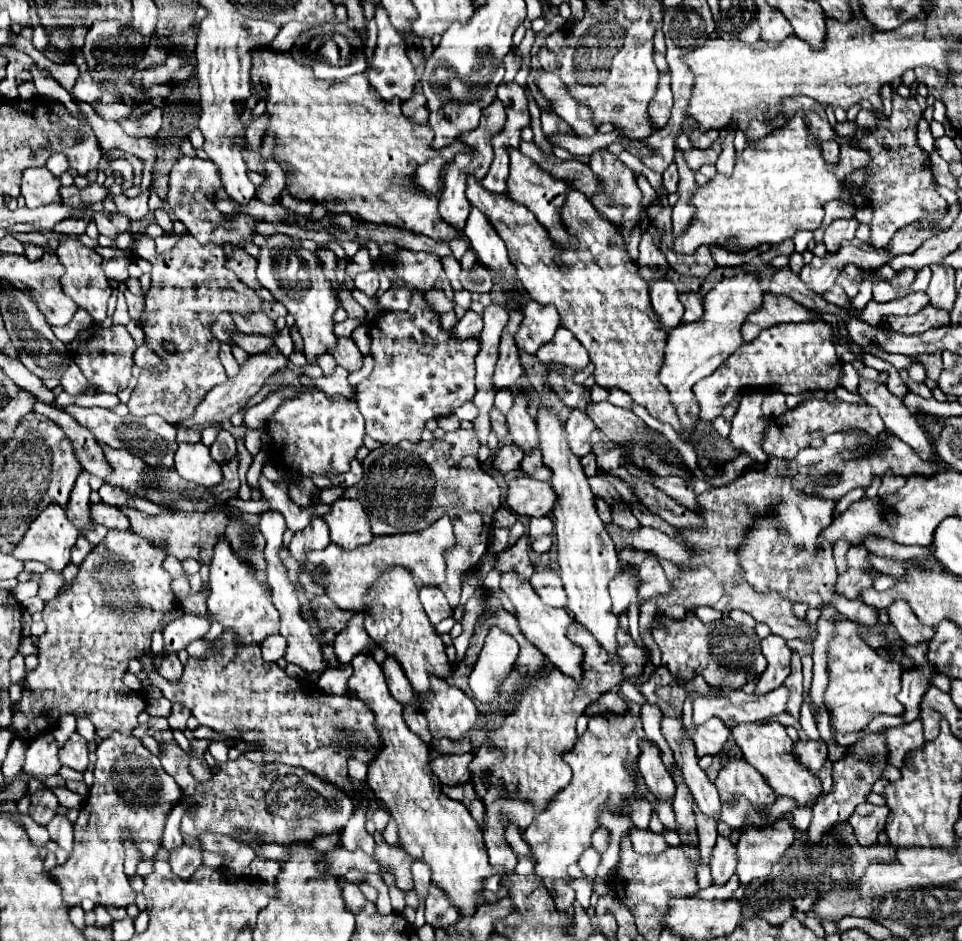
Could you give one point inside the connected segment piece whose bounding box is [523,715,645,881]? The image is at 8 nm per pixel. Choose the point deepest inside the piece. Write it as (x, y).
(604, 759)

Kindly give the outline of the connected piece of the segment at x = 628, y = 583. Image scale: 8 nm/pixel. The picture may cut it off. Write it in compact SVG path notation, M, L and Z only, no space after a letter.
M619 573L611 581L609 593L611 593L613 609L617 611L617 615L623 613L623 611L627 611L627 605L637 599L637 585L639 585L639 579L637 577L631 577L627 573Z

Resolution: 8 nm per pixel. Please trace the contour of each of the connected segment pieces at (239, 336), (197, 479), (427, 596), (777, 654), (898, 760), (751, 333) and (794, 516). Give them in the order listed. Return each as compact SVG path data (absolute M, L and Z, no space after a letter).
M235 333L233 341L245 349L249 355L257 355L257 353L267 353L269 347L275 347L275 341L271 337L265 335L243 335L243 333Z
M179 443L179 449L175 453L175 471L197 485L203 487L215 487L221 483L223 473L221 465L211 457L209 447L199 443Z
M421 587L421 603L433 625L437 625L439 621L453 615L453 609L449 607L449 603L439 587Z
M771 633L769 637L765 637L761 641L761 651L767 659L767 669L761 673L755 693L767 693L783 685L785 677L791 671L791 649L779 635Z
M915 719L913 723L905 723L901 727L887 729L887 745L889 745L891 763L897 765L897 767L903 767L905 755L909 751L921 749L925 745L921 719Z
M765 293L763 311L749 315L747 323L743 323L743 339L749 341L763 329L769 329L779 323L801 323L801 321L821 321L821 319L823 317L819 313L813 313L811 309L803 307L801 303L785 295Z
M783 485L783 507L779 507L779 523L775 519L763 519L755 531L743 543L739 563L745 571L745 581L755 591L779 591L787 595L791 601L805 601L809 607L825 607L833 603L837 611L851 621L863 625L859 631L867 635L867 643L871 647L883 649L883 633L877 627L877 613L861 599L835 599L835 581L837 570L833 558L832 546L827 541L817 541L821 531L831 525L835 503L831 499L821 499L815 495L803 495L801 491L791 491L789 485Z

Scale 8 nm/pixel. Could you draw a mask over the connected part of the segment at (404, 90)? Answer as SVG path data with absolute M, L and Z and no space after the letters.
M377 7L375 13L375 21L379 27L379 39L377 39L377 47L373 53L373 63L371 63L371 71L369 71L369 83L379 91L379 95L383 99L393 99L399 97L401 101L409 99L415 91L415 69L407 57L407 49L405 49L405 41L403 37L393 29L387 13L383 11L383 7Z

